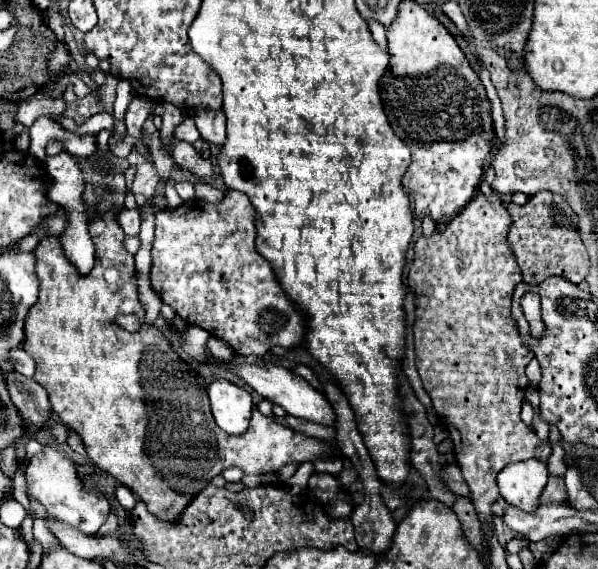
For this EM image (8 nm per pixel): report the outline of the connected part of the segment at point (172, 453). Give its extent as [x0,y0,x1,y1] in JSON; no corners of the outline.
[24,206,338,520]

